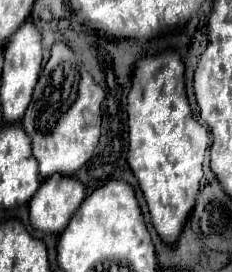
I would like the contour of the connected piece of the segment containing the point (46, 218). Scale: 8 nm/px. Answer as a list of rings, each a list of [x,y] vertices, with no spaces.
[[[52,174],[30,200],[30,222],[42,232],[62,232],[78,206],[86,198],[86,188],[74,176]]]

